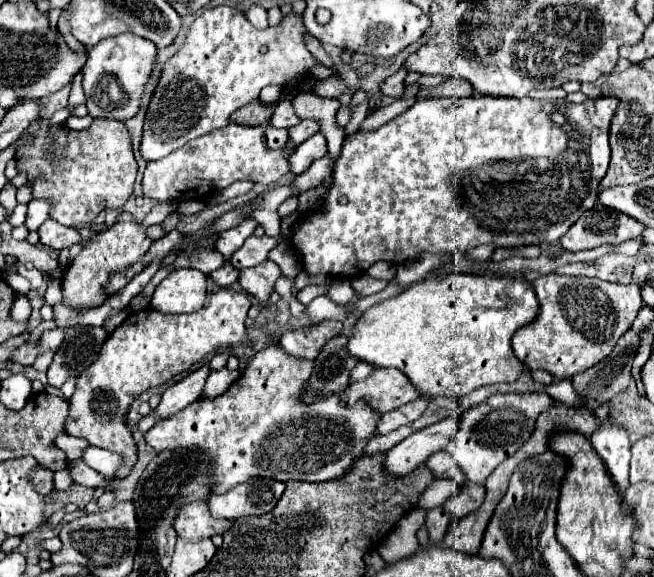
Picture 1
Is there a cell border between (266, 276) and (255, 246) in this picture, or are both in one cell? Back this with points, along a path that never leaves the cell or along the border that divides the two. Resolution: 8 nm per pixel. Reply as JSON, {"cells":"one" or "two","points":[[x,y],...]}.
{"cells":"two","points":[[239,268],[255,267],[256,265],[259,265],[260,263],[262,263],[262,261],[265,261],[268,258]]}

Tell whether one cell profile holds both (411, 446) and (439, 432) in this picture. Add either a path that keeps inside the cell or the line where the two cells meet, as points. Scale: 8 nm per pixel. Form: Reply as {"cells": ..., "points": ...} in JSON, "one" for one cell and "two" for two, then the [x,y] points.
{"cells":"one","points":[[435,439]]}

